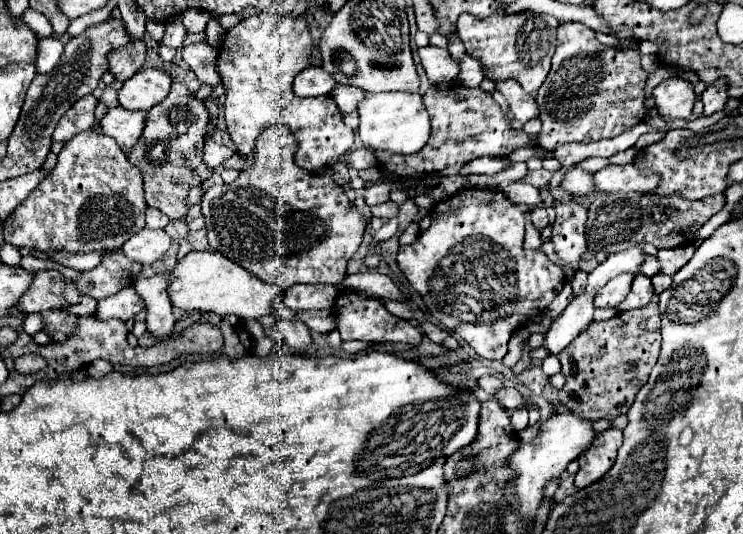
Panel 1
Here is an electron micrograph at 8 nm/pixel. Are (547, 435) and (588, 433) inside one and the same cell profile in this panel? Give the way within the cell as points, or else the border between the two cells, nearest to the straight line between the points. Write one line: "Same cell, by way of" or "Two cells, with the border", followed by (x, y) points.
Same cell, by way of (567, 440)

